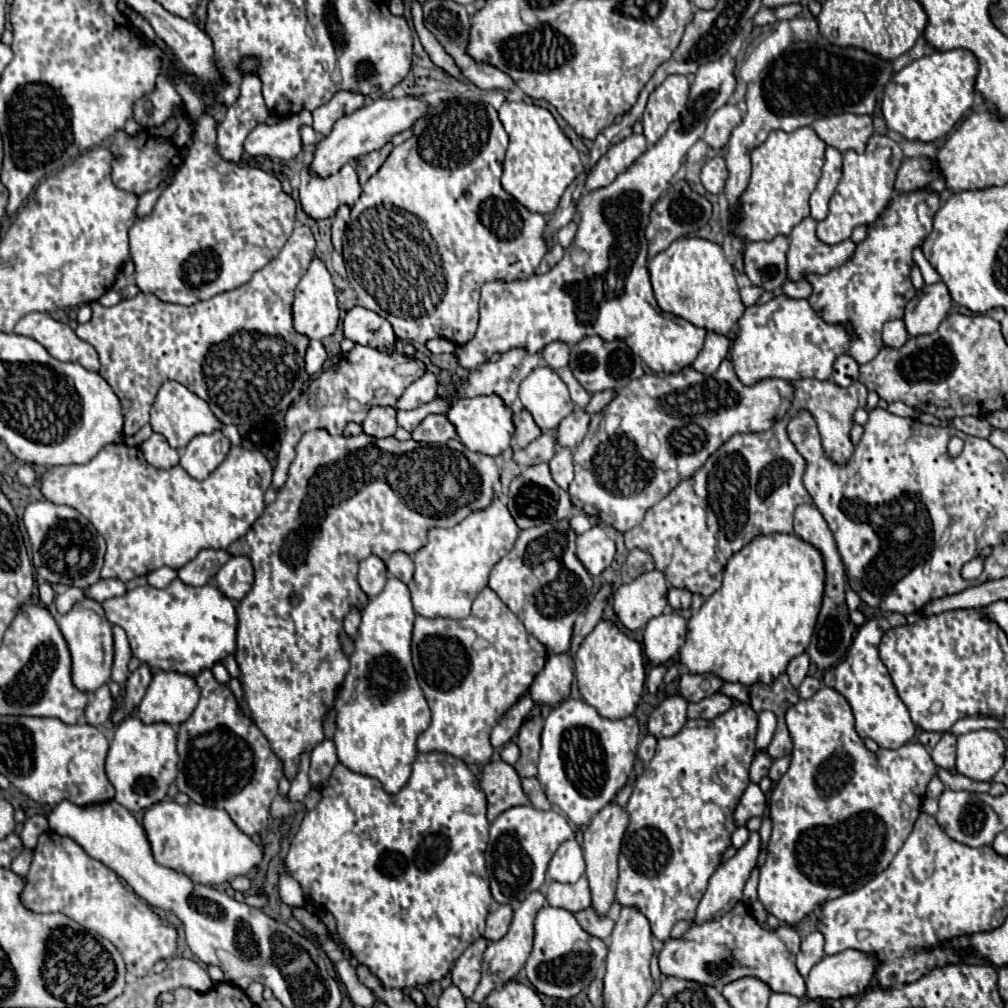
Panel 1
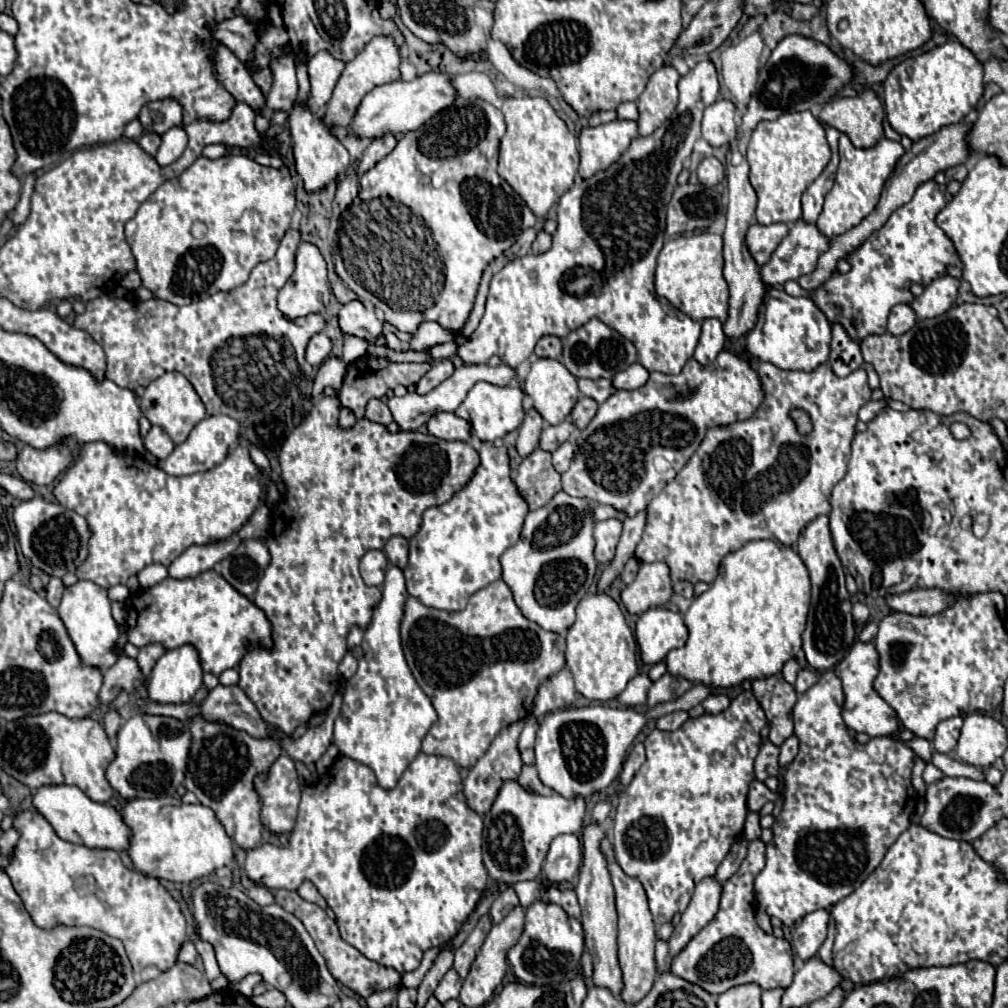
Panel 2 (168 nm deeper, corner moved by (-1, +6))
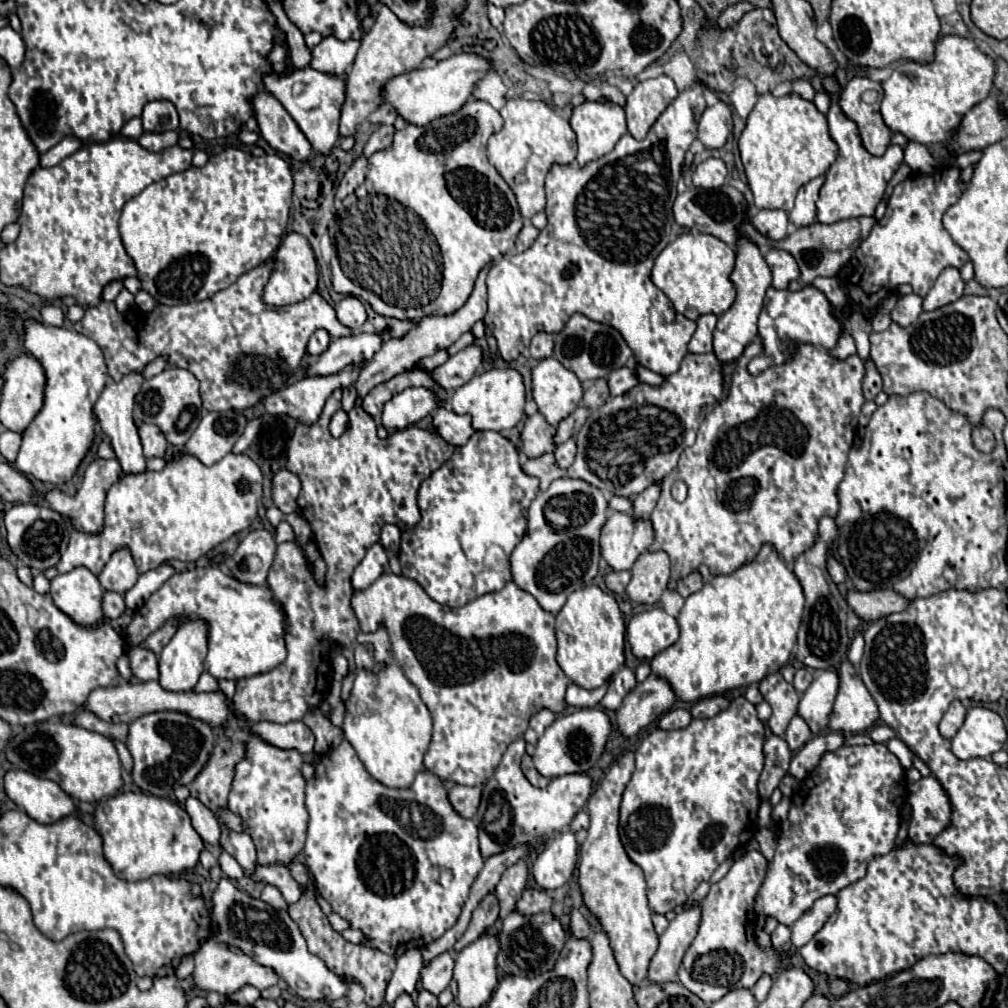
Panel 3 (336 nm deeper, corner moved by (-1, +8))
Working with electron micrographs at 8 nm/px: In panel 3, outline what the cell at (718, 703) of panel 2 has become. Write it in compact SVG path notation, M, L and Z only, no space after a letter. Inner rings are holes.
M714 695L714 697L706 697L706 699L696 701L696 703L690 707L690 713L692 713L692 717L706 719L706 717L718 715L718 713L724 711L726 707L728 707L728 699L726 699L724 695Z

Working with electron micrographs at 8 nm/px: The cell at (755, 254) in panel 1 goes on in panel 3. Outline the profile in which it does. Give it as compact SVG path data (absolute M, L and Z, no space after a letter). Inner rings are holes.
M762 209L752 217L752 223L754 223L754 229L766 235L768 239L784 239L786 227L788 227L788 215L780 209L776 211Z

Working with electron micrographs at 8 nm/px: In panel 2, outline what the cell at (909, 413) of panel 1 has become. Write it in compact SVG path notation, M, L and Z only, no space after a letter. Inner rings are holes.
M886 400L880 401L868 401L862 409L858 412L858 419L860 421L864 421L864 423L868 423L868 421L872 421L878 413L880 413L880 409L886 406Z

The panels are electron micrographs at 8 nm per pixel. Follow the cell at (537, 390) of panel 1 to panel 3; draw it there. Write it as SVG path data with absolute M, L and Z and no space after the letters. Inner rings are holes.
M548 357L532 367L532 395L538 411L556 427L580 405L582 385L572 371L566 371L562 363Z

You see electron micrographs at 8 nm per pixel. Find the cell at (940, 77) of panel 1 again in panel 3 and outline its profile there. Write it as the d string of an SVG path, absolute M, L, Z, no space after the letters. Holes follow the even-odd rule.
M946 35L934 53L934 61L900 61L896 63L890 79L882 83L884 97L880 113L884 123L898 133L904 133L910 141L930 145L944 143L958 127L962 115L976 103L988 97L994 79L994 61L986 57L974 41Z

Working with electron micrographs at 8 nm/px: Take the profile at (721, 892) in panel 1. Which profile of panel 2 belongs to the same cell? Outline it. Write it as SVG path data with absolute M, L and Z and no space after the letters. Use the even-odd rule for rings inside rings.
M706 877L706 881L698 883L698 889L694 891L688 909L682 913L680 923L676 925L674 933L668 939L668 957L674 959L688 941L698 935L718 911L718 897L722 893L722 885L714 881L714 877Z

